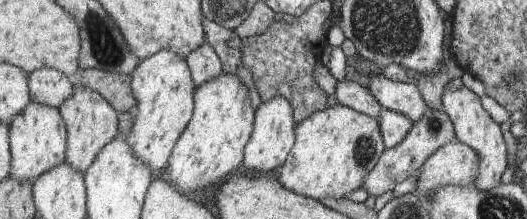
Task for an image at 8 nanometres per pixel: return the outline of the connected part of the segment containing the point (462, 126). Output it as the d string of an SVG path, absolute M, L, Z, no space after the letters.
M468 86L456 88L456 90L445 90L443 94L443 109L451 117L452 123L455 125L457 141L468 144L470 148L474 148L480 156L480 173L475 186L480 192L490 192L496 186L500 186L502 174L507 172L508 164L508 144L506 138L502 134L501 124L498 124L488 110L482 106L480 96L470 90Z

